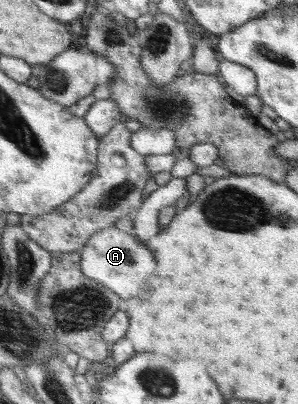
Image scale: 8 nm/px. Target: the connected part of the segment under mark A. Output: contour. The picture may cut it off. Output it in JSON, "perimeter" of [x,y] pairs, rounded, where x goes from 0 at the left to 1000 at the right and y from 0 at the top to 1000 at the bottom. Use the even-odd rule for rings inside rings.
{"perimeter":[[[372,557],[312,579],[268,621],[272,666],[295,688],[346,703],[362,718],[399,733],[409,745],[460,733],[480,718],[480,703],[500,693],[513,673],[527,673],[520,634],[500,606],[460,592],[419,567],[403,569]]]}

